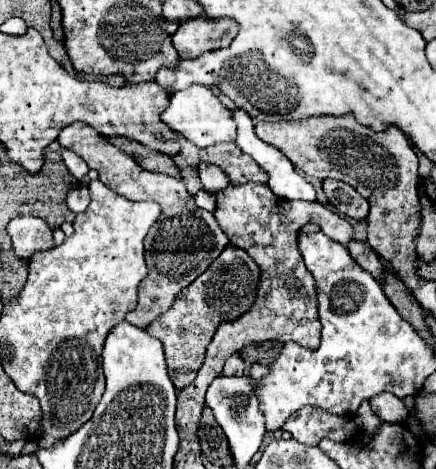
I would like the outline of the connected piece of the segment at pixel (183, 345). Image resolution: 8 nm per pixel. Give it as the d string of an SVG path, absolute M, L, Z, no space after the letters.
M227 245L225 251L209 265L209 269L199 275L187 289L175 297L175 305L161 317L157 317L149 327L147 333L157 337L165 347L169 375L177 389L183 389L193 383L203 357L205 349L211 343L217 327L223 321L231 321L247 313L257 299L257 285L259 285L259 267L257 263L239 247Z

